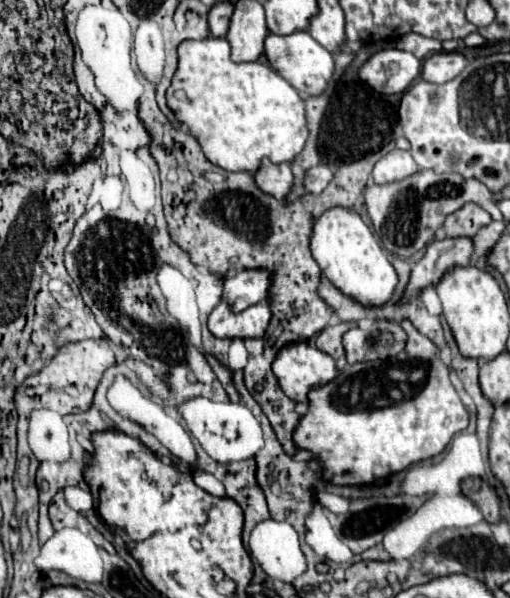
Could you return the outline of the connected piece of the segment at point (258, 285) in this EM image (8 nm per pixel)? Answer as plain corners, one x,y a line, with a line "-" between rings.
245,269
225,279
223,297
229,301
231,309
243,311
265,301
271,295
271,287
273,273
269,269

